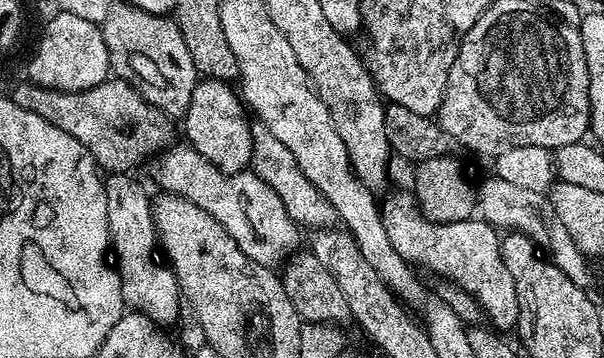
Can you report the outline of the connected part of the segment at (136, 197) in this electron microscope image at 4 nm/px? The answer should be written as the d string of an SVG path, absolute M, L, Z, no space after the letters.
M115 172L104 177L111 256L121 279L126 305L134 312L142 312L154 324L166 326L165 324L176 322L181 308L183 312L181 288L177 285L172 268L159 259L159 241L153 221L151 196L133 178L124 172Z

